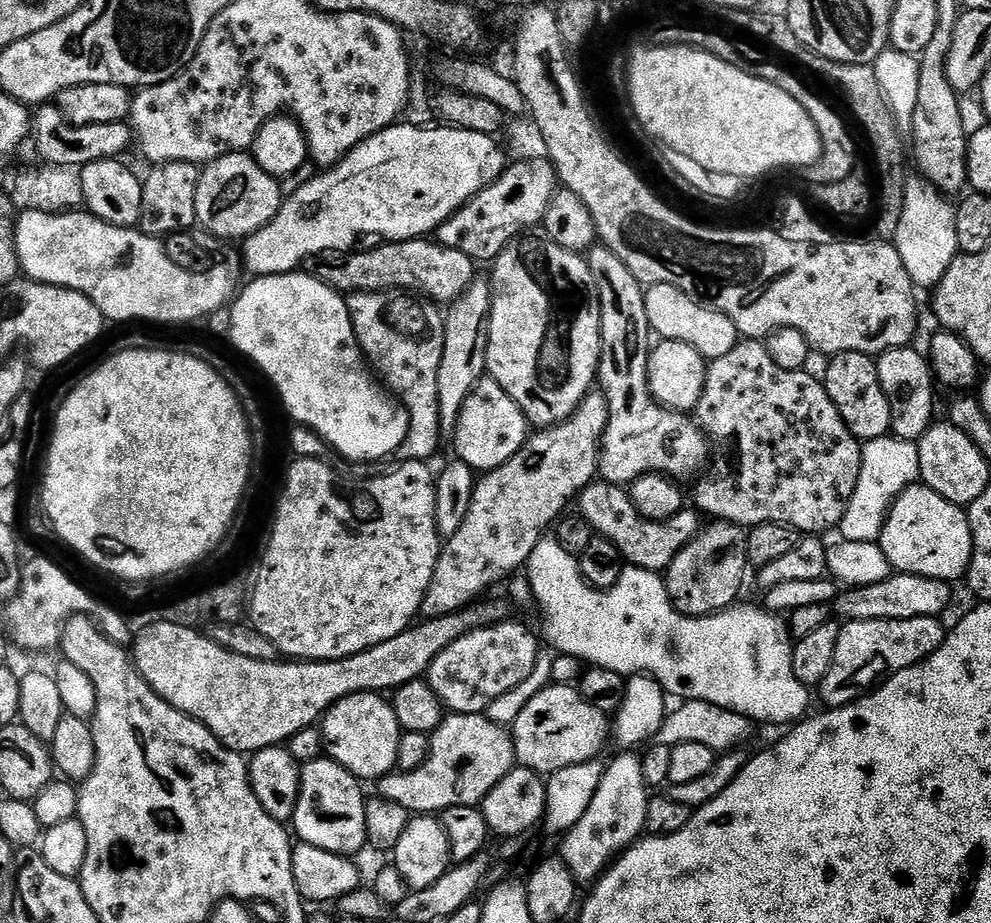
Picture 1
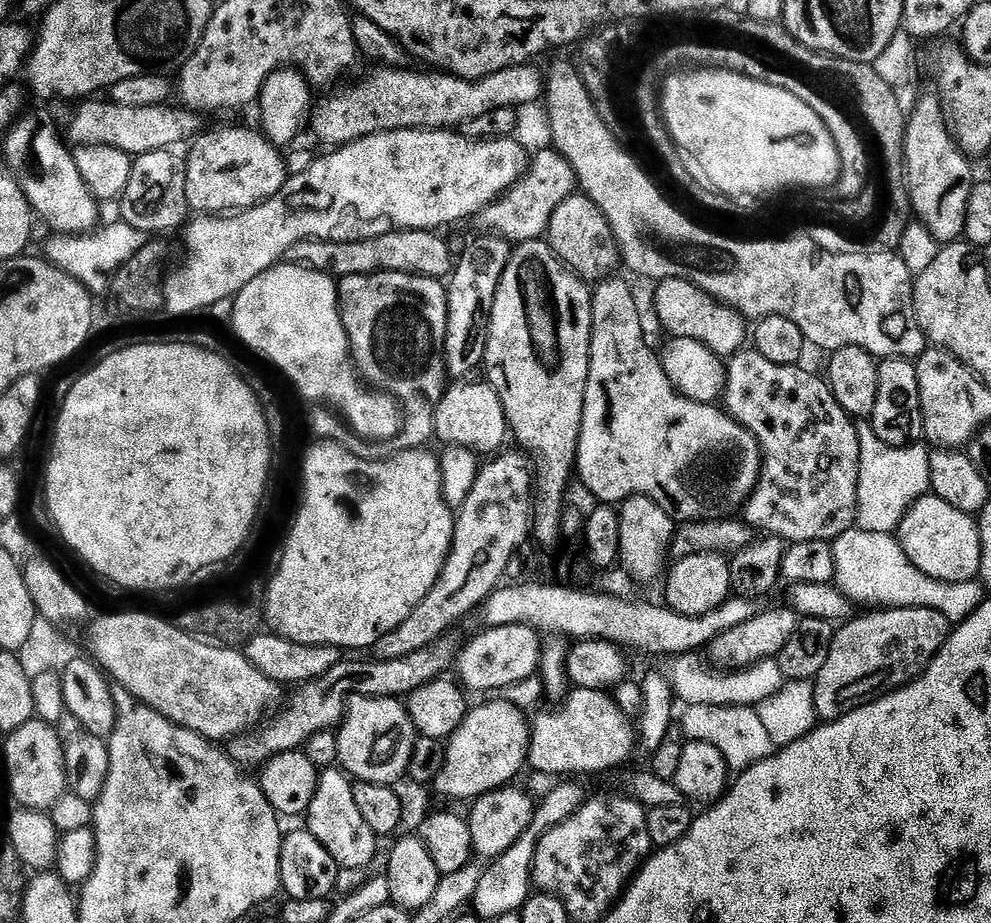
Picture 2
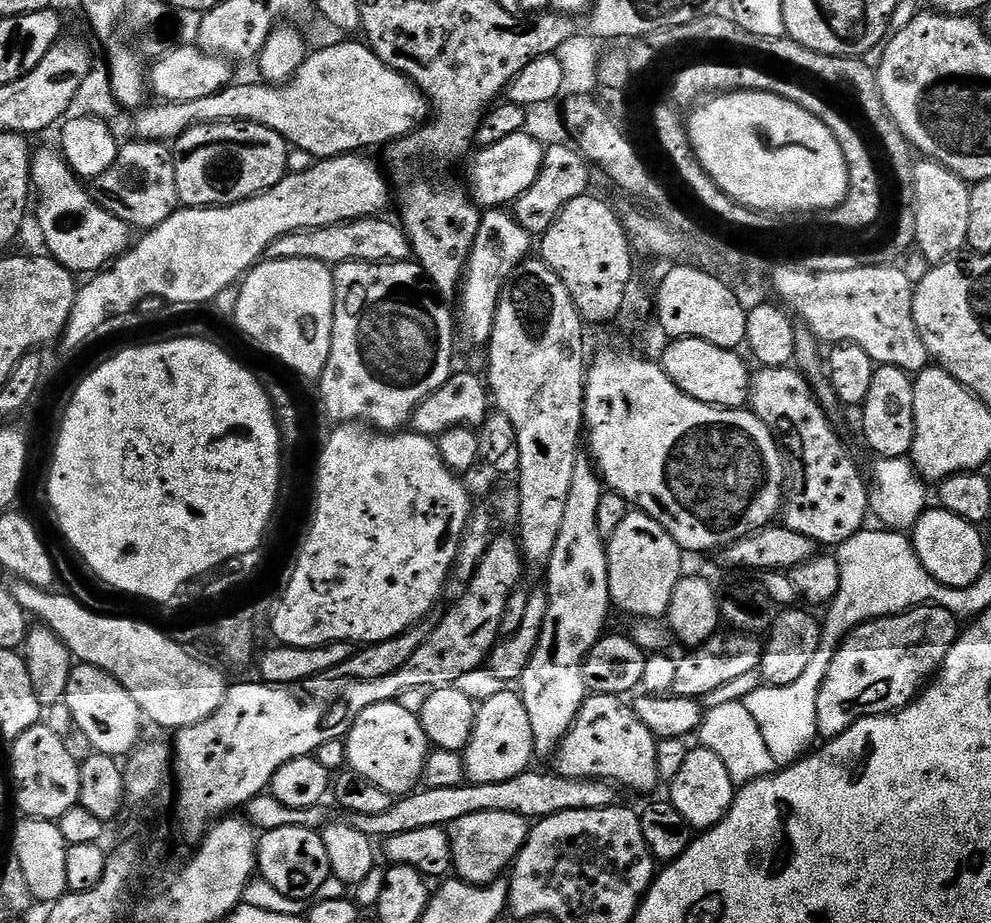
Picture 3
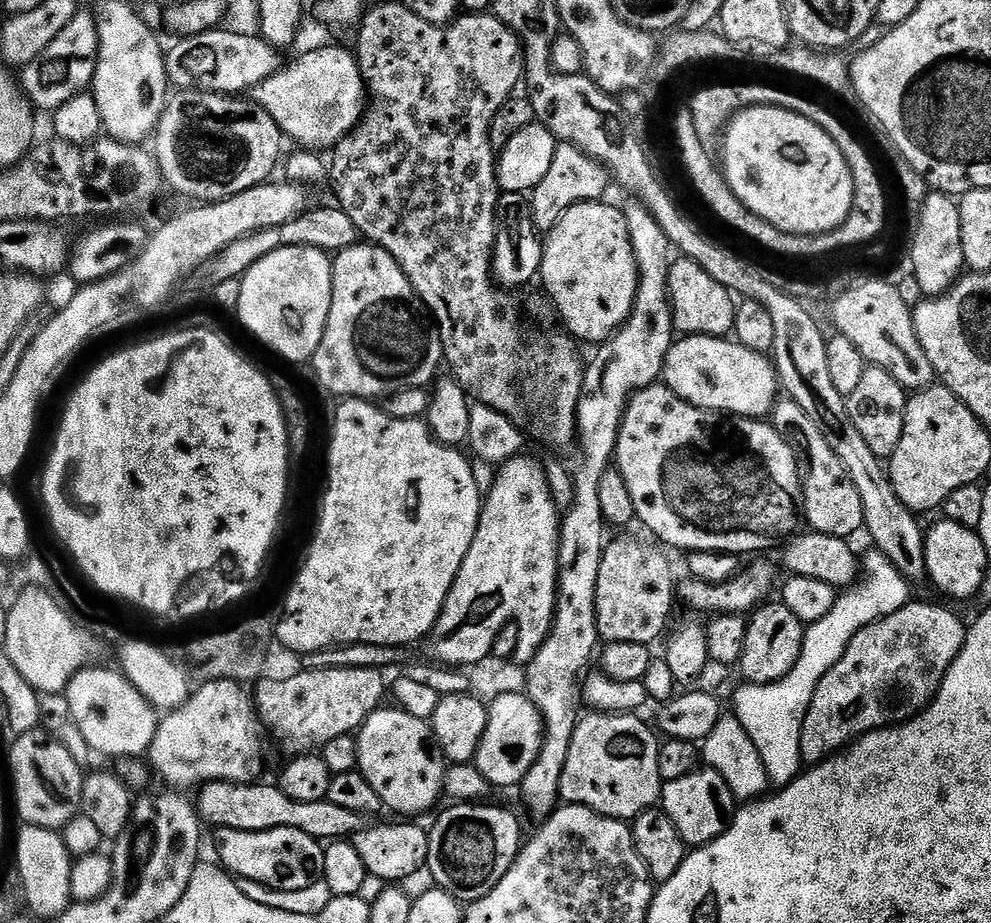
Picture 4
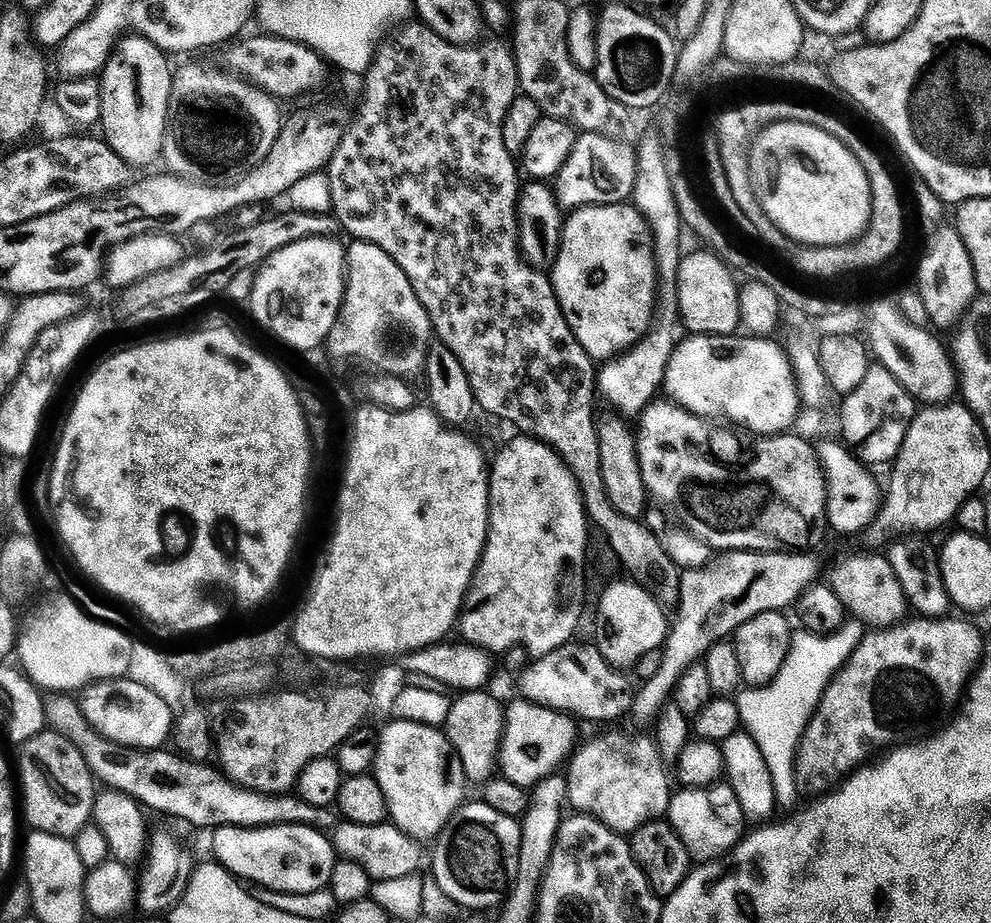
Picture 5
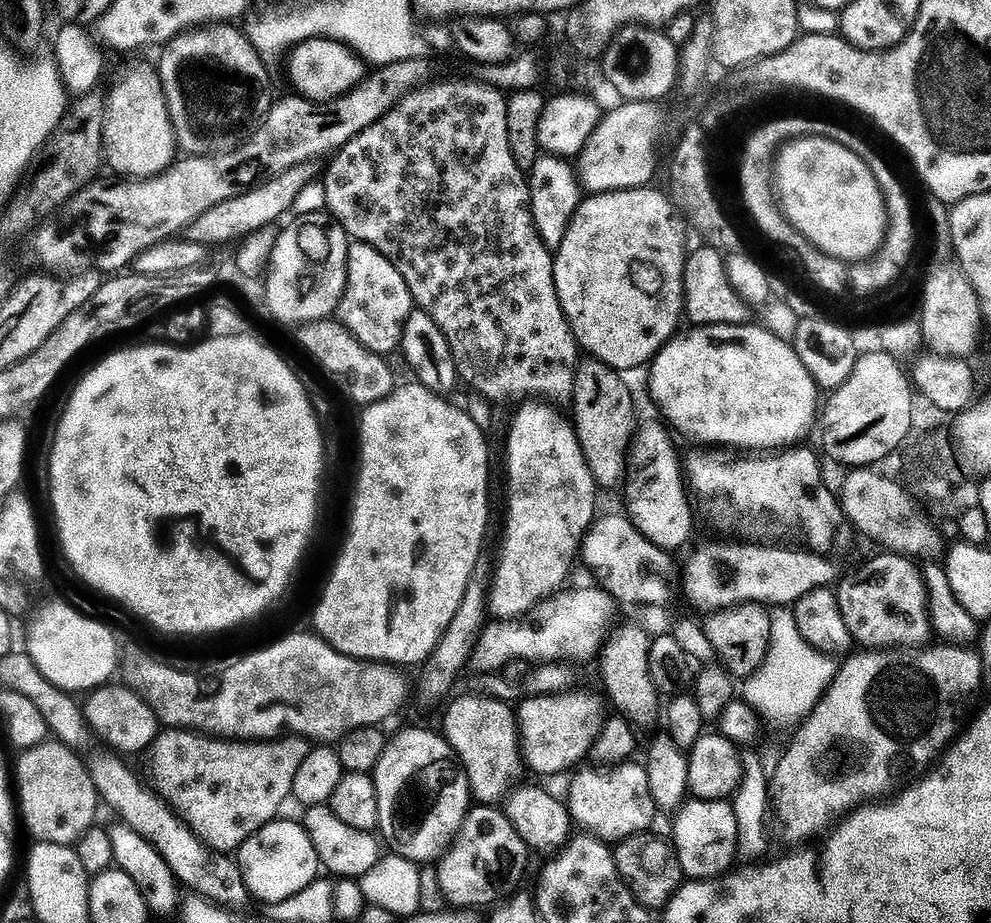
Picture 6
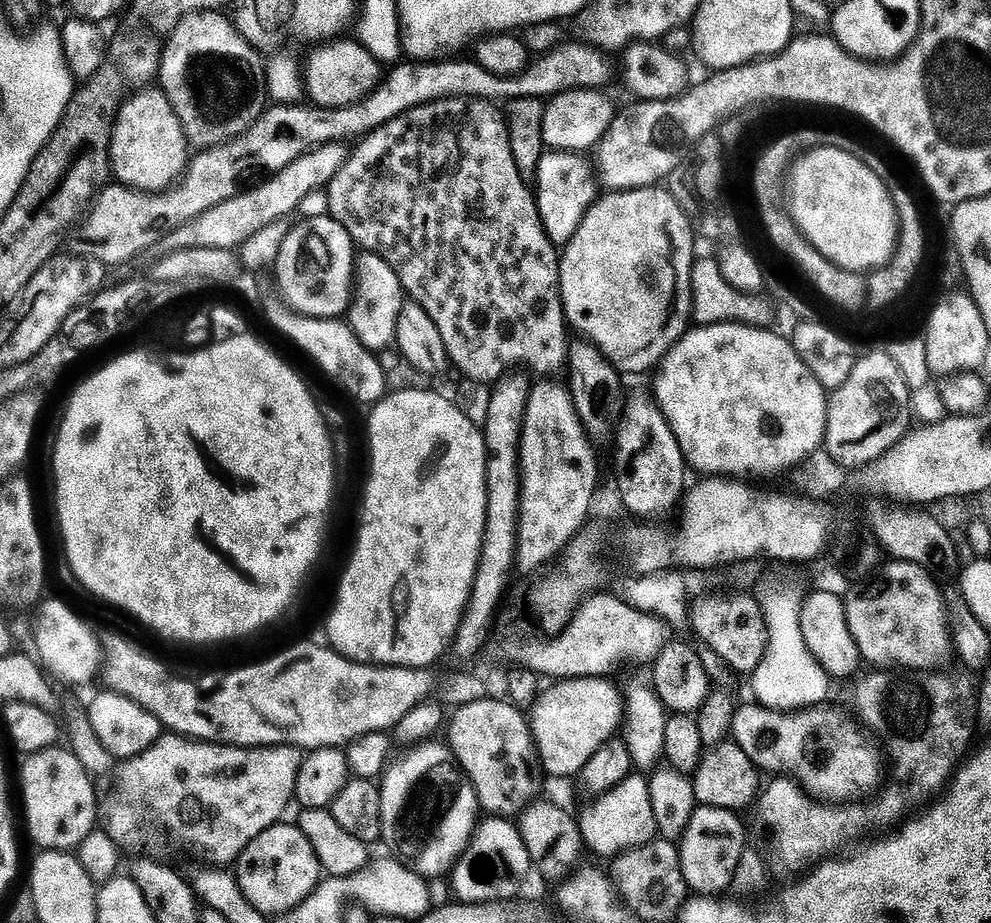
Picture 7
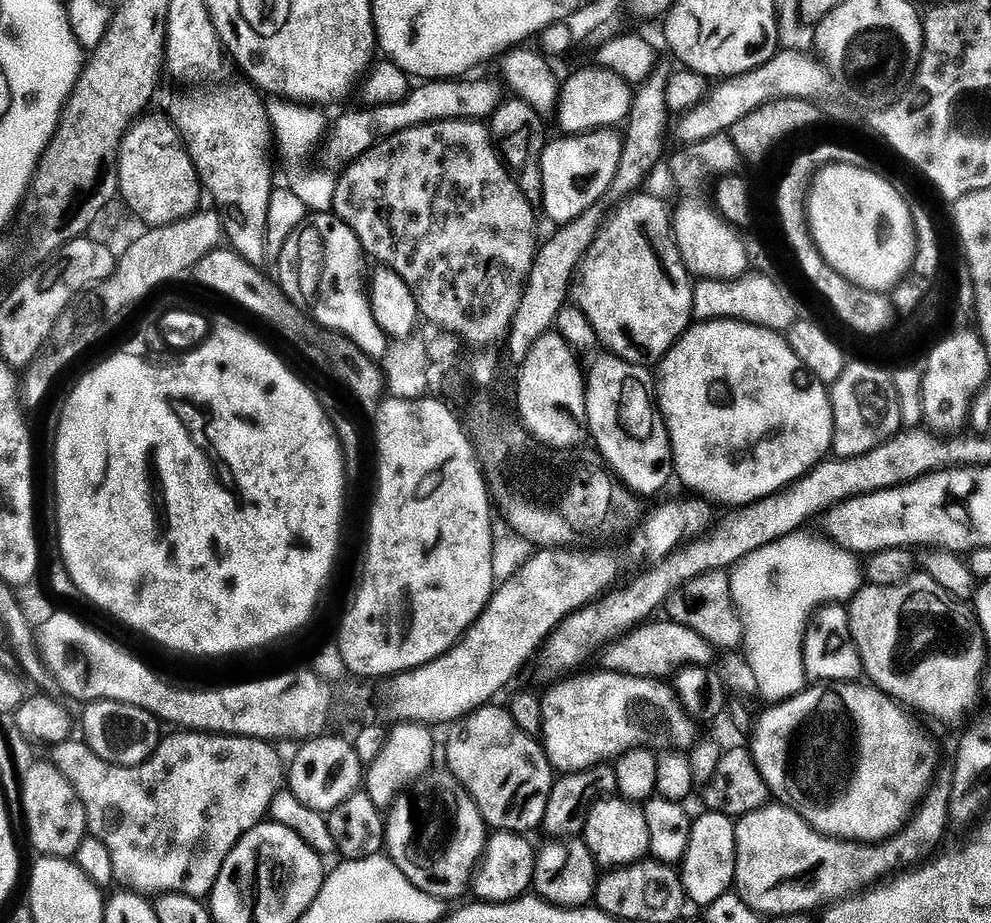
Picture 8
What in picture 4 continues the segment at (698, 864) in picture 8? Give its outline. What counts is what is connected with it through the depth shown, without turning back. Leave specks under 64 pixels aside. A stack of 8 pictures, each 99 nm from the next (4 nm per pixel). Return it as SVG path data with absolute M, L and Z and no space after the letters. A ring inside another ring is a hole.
M709 766L686 774L686 778L667 781L662 793L662 807L666 814L680 827L685 844L699 846L716 840L732 827L738 811L738 799L732 793L723 775Z

